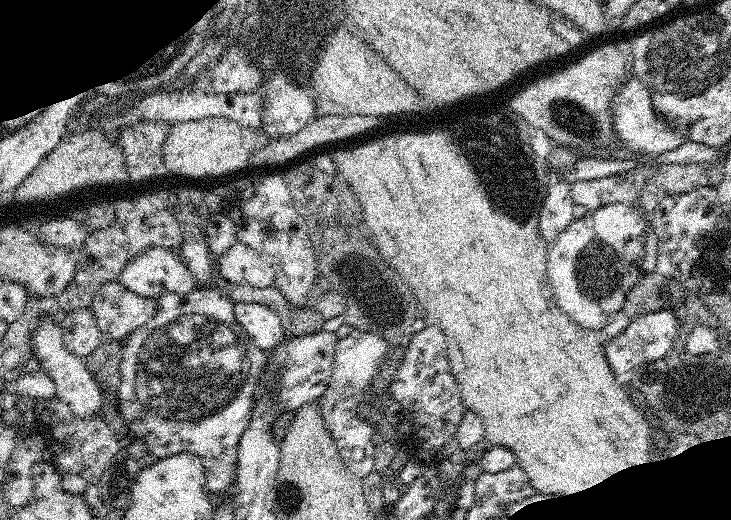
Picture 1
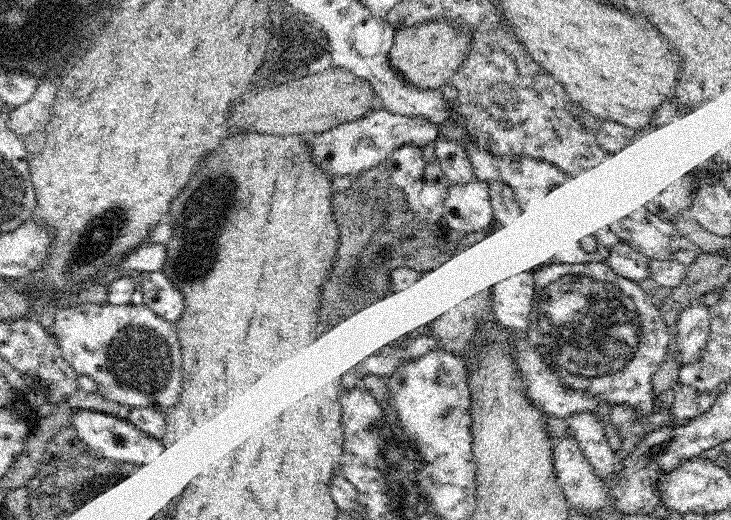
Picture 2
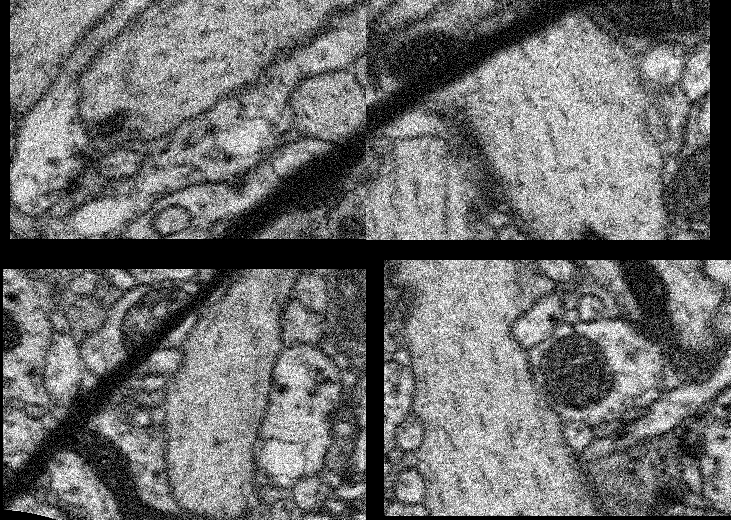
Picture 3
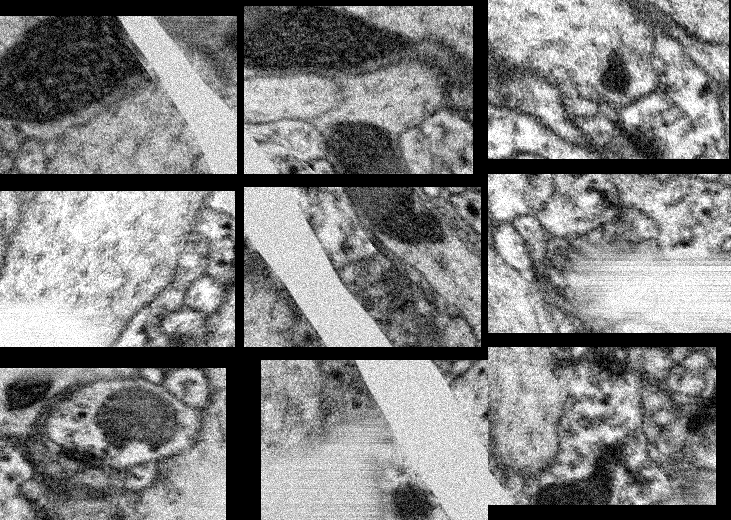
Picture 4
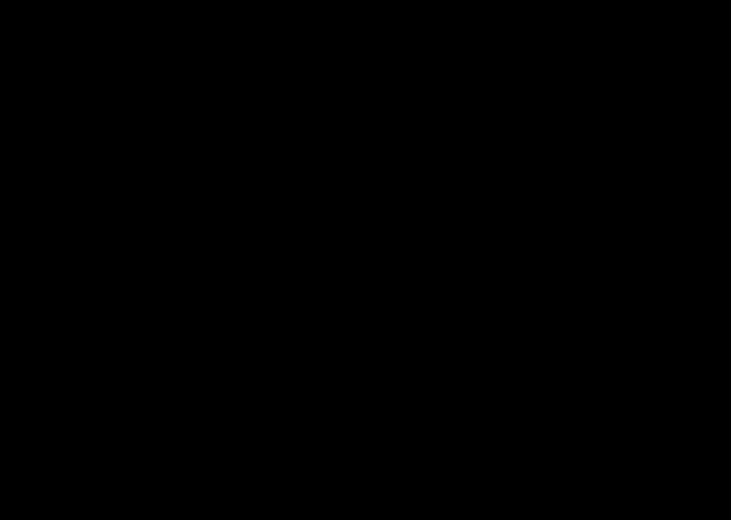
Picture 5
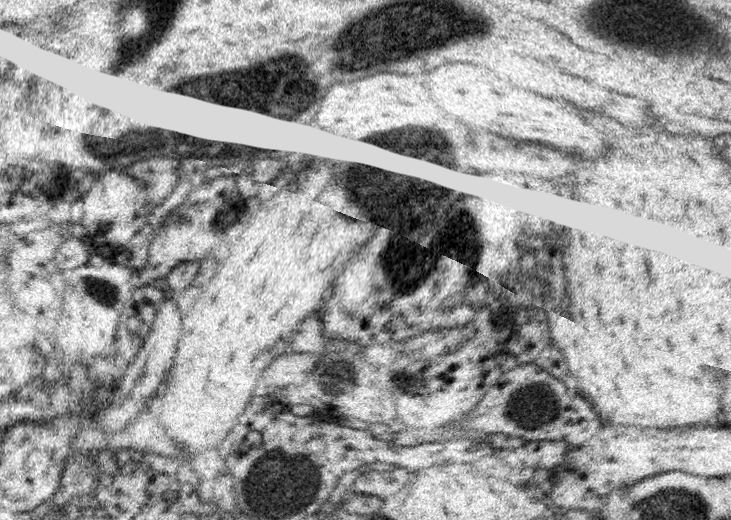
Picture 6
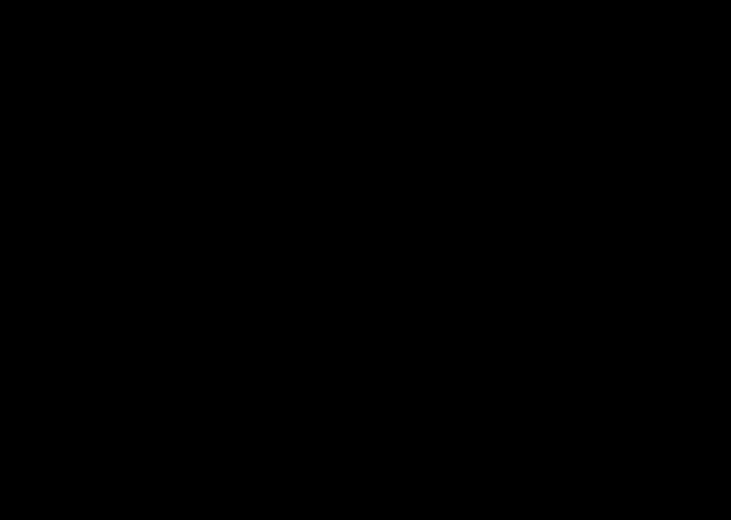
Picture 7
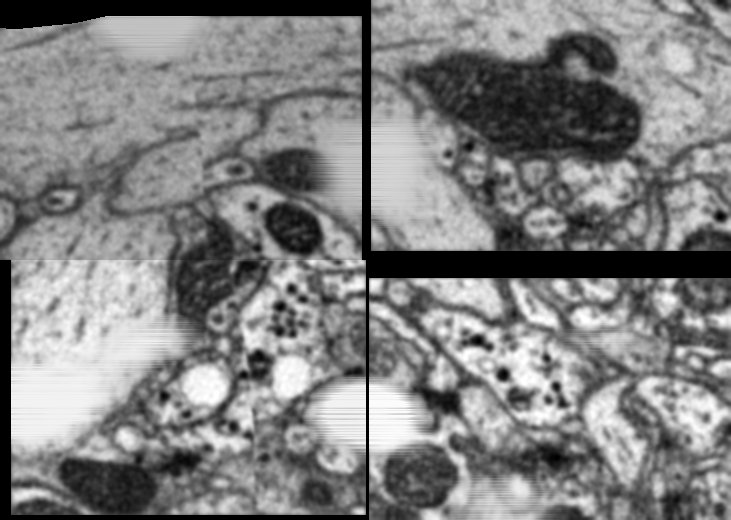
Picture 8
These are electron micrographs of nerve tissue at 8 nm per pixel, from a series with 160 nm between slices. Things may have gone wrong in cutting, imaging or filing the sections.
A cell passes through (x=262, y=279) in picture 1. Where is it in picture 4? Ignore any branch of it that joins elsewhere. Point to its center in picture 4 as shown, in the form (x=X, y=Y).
(x=499, y=193)

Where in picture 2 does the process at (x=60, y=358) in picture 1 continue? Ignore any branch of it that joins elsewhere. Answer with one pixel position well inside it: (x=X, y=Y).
(x=694, y=328)

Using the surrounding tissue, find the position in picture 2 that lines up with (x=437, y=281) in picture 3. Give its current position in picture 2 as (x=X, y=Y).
(x=280, y=277)

